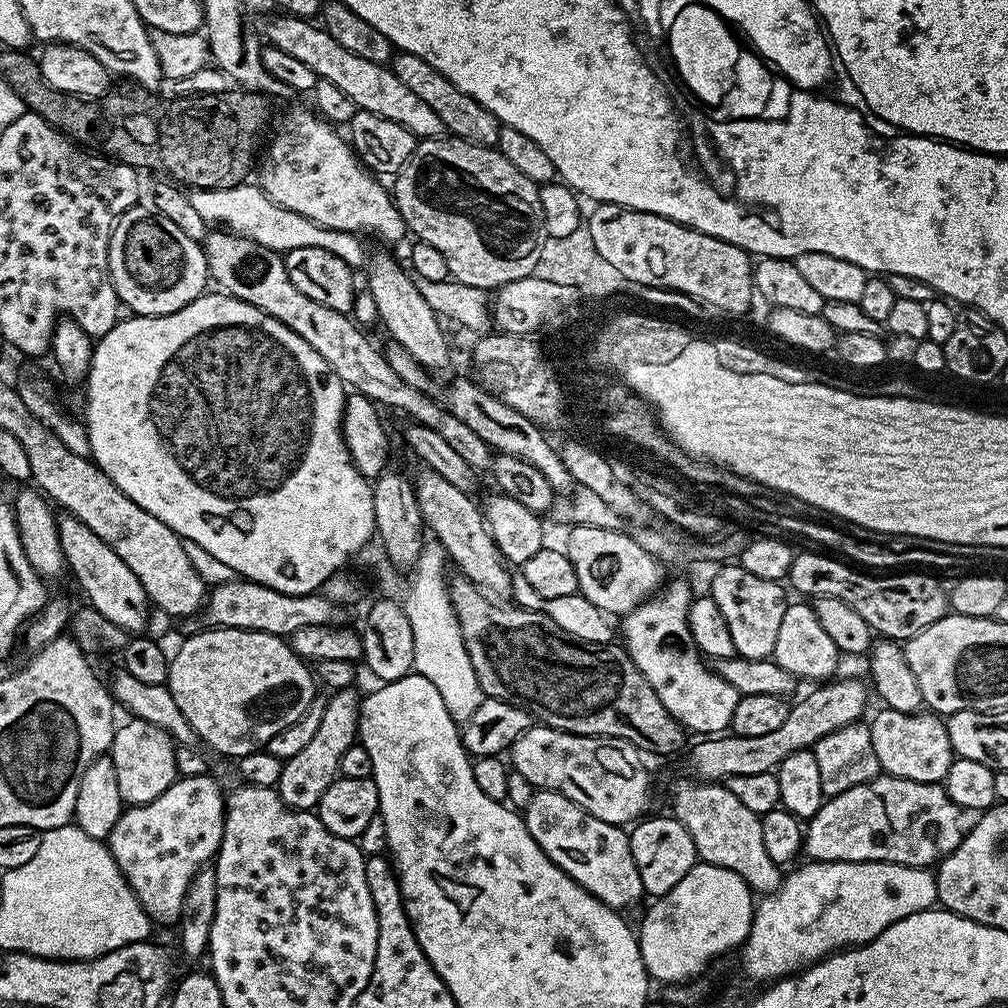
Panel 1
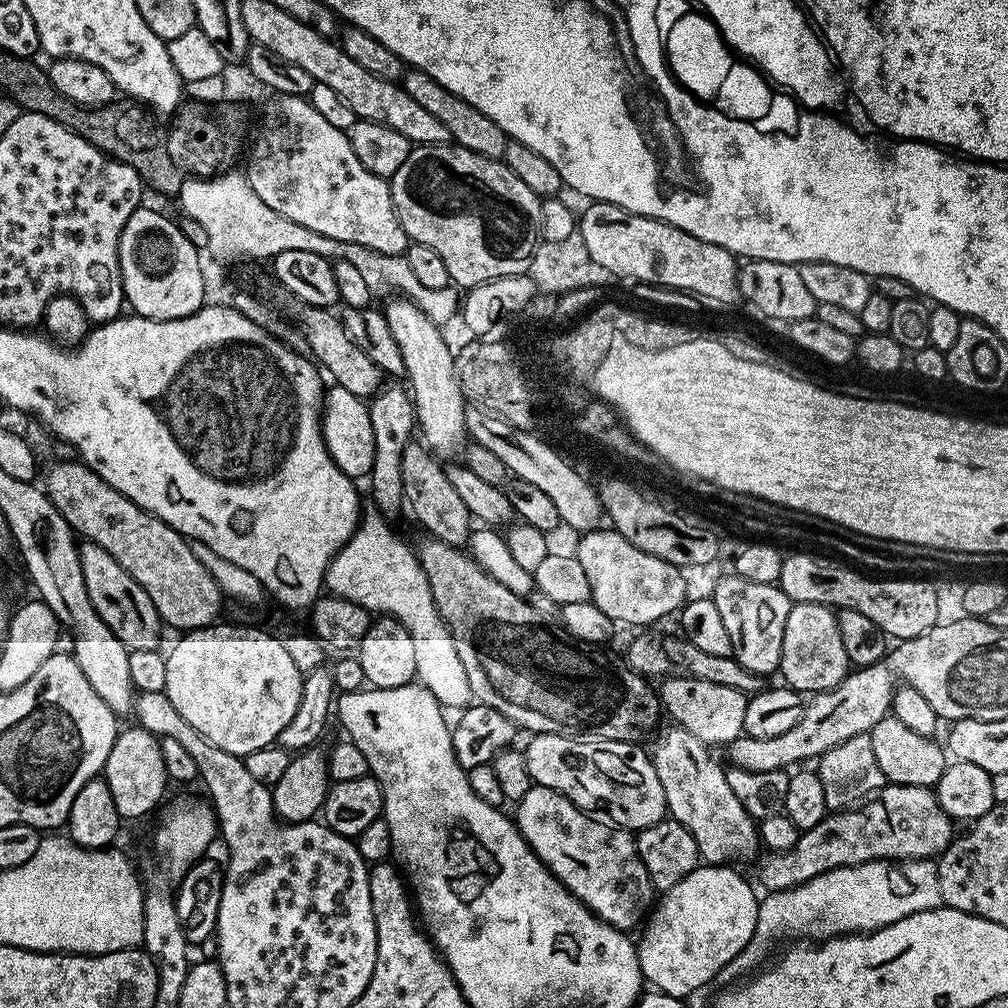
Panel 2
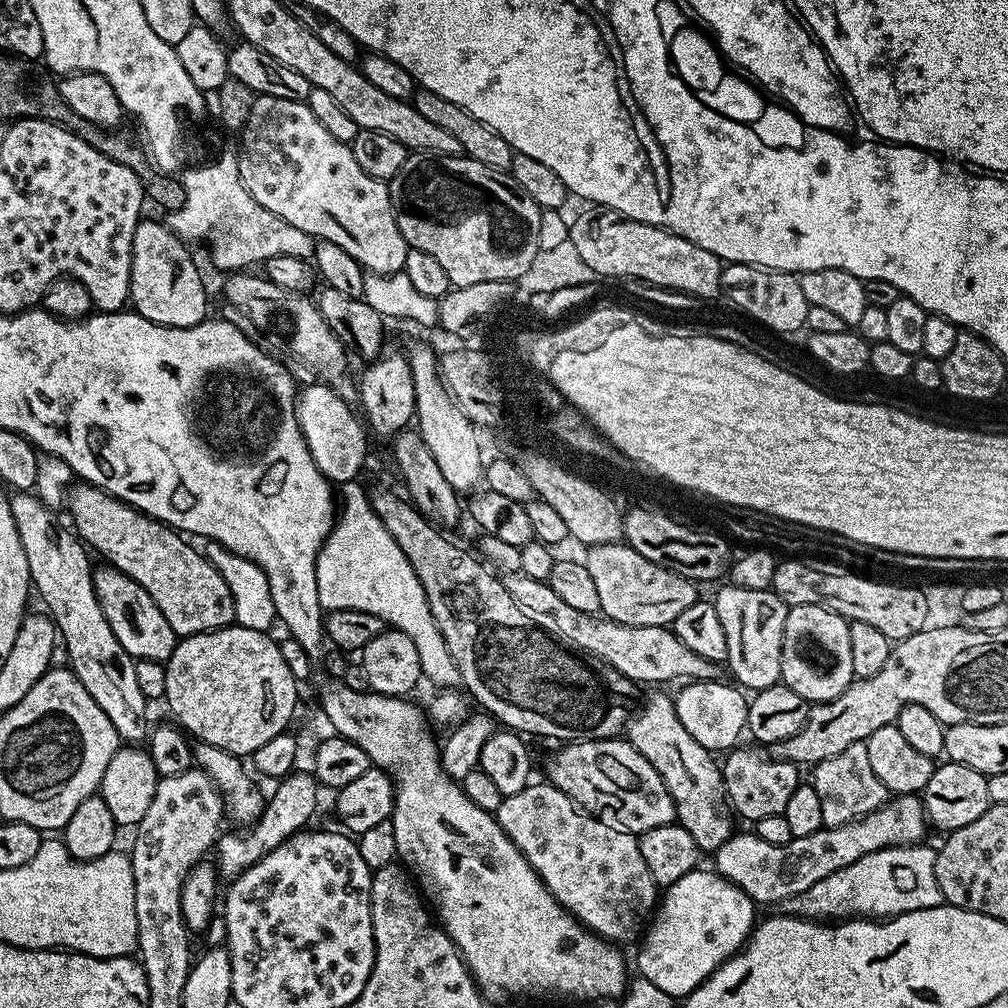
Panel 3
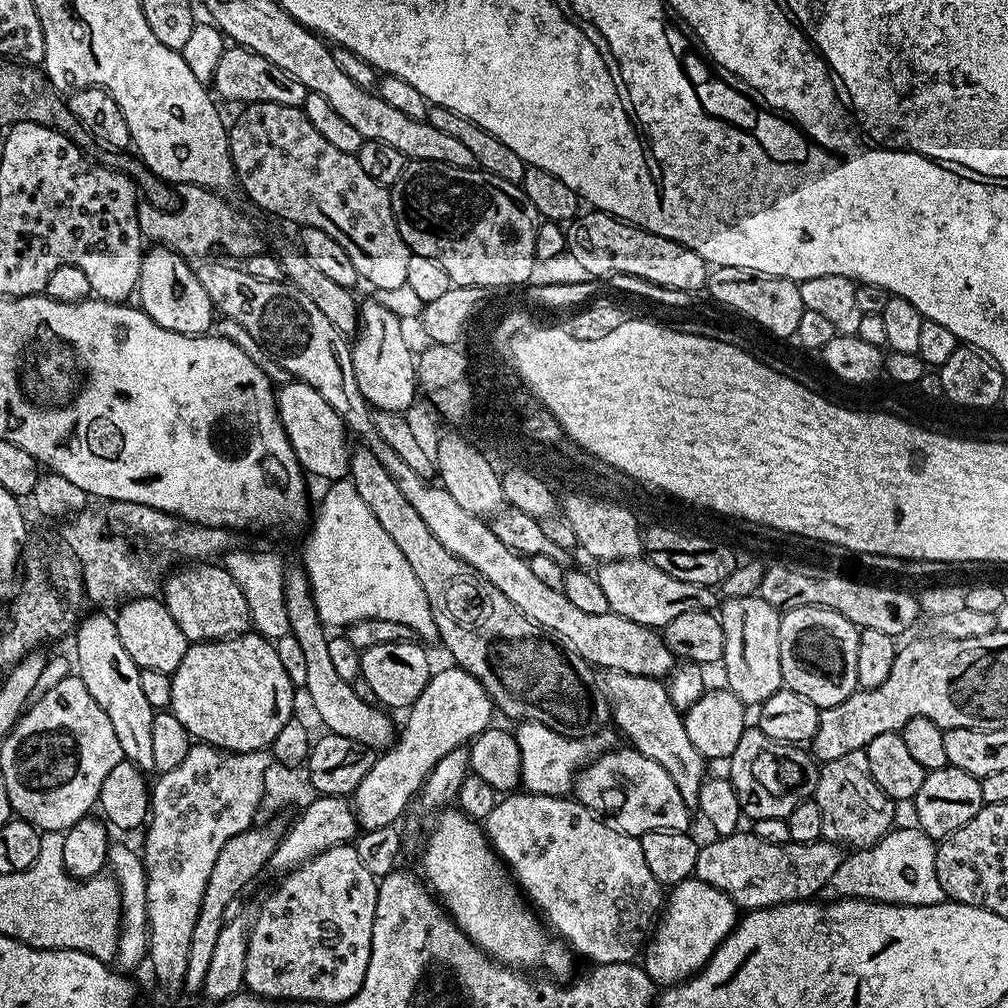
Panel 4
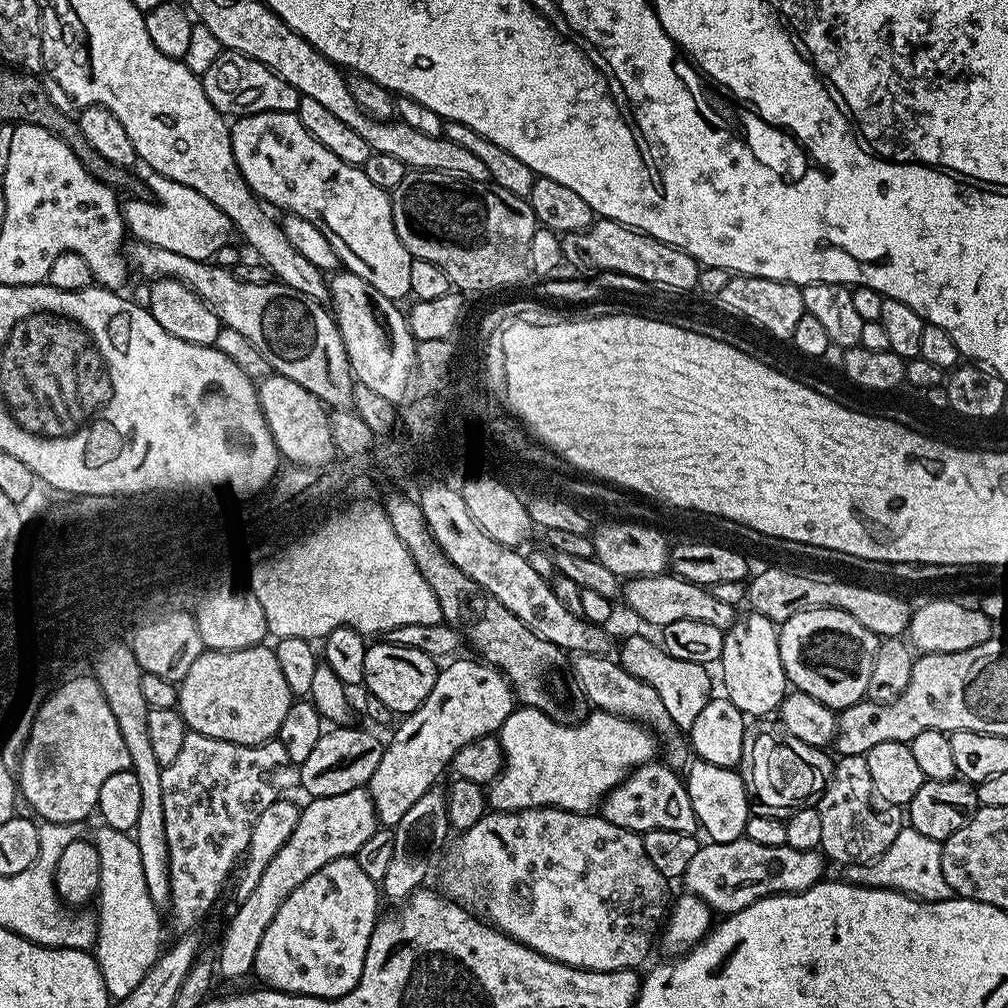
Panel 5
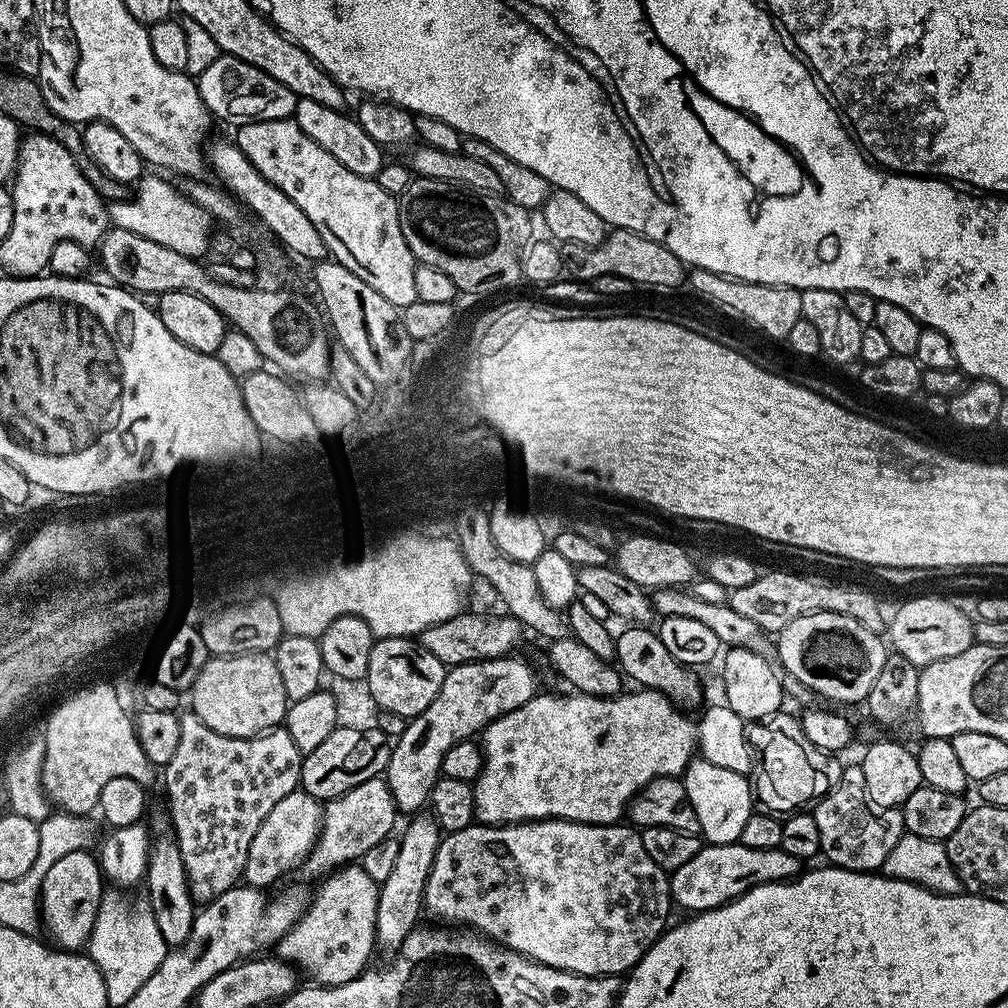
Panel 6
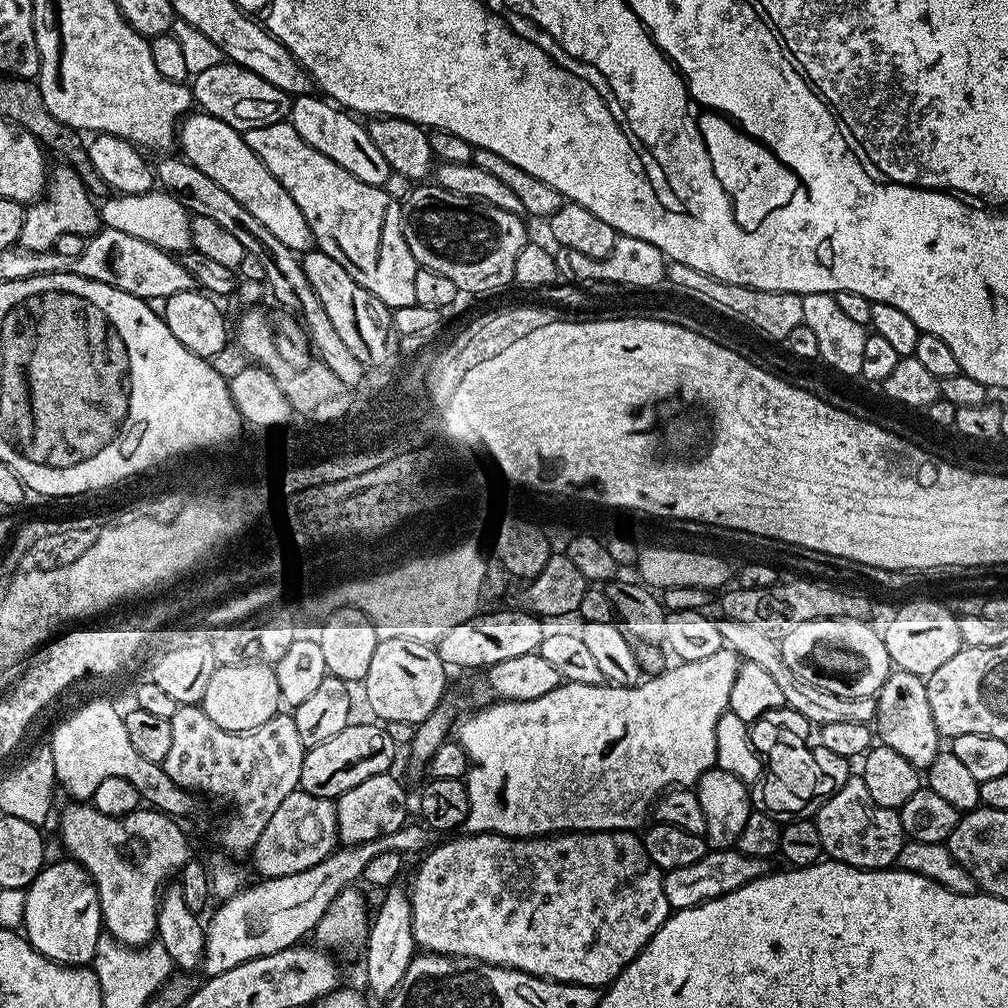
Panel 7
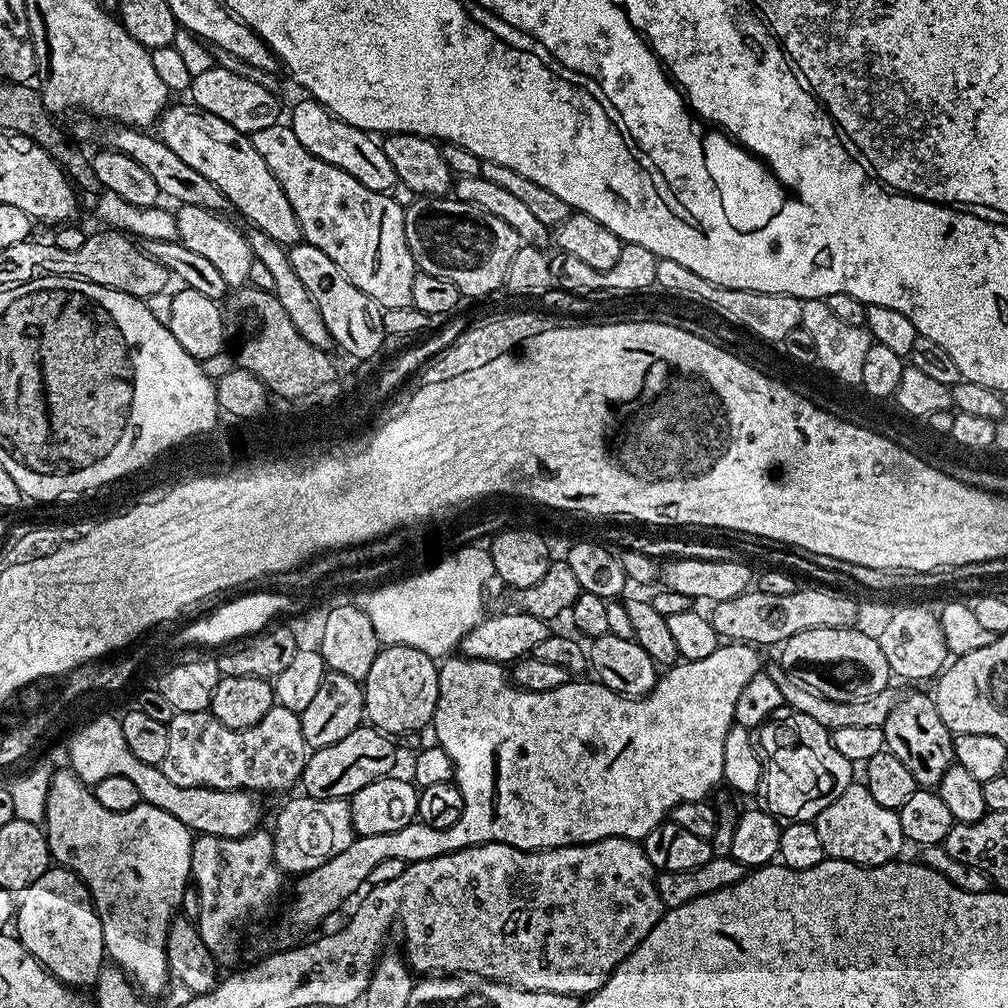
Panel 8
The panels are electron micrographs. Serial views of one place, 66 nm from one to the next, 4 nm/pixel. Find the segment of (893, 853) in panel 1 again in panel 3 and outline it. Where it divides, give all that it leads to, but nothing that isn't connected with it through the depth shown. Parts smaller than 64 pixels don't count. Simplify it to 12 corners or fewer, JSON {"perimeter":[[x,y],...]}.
{"perimeter":[[919,795],[786,846],[737,831],[715,871],[757,905],[929,831]]}

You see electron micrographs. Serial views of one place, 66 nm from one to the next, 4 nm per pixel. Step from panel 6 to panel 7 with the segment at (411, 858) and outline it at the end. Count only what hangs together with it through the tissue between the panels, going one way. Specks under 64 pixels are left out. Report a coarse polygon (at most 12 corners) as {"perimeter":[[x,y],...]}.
{"perimeter":[[392,886],[371,917],[367,991],[388,998],[418,949],[411,895]]}

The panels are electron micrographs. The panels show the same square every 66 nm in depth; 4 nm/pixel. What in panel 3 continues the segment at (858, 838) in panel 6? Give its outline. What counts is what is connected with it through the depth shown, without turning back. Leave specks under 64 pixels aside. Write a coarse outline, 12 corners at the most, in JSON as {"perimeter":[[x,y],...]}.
{"perimeter":[[866,743],[811,769],[824,827],[860,820],[890,793]]}

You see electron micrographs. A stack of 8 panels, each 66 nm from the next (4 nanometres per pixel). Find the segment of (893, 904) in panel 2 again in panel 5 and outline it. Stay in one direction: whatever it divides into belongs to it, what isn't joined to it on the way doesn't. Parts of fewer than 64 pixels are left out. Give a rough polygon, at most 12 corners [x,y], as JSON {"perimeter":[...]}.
{"perimeter":[[901,828],[871,864],[843,869],[847,883],[917,900],[950,900],[941,841]]}

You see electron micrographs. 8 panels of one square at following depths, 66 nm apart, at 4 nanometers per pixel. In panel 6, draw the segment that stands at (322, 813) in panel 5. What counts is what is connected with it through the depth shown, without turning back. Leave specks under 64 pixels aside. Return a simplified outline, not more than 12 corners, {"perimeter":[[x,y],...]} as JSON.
{"perimeter":[[384,778],[327,801],[294,872],[316,882],[393,835]]}

